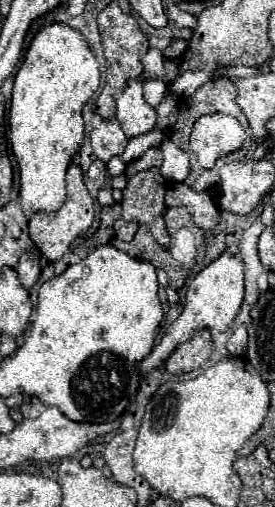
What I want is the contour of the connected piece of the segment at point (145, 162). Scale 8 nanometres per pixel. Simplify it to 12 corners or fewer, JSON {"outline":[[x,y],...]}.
{"outline":[[150,148],[142,158],[126,168],[130,178],[138,172],[160,168],[162,152]]}

